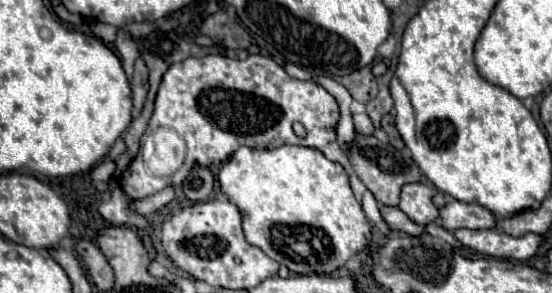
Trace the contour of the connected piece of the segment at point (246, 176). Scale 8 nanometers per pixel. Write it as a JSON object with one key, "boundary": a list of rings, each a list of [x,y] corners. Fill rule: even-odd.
{"boundary":[[[242,145],[220,169],[218,181],[222,193],[226,193],[242,213],[246,241],[278,263],[286,259],[286,267],[294,273],[328,275],[340,269],[352,255],[364,251],[372,241],[372,227],[350,189],[348,173],[340,163],[326,159],[318,149],[298,145],[254,149]]]}

